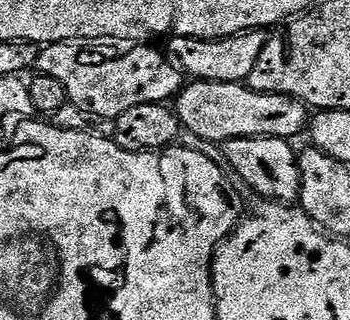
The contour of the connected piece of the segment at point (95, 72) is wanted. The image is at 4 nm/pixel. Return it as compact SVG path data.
M50 42L41 49L36 57L35 69L46 76L54 76L54 80L62 83L62 88L66 88L66 96L69 103L77 106L81 112L91 116L93 119L111 118L115 120L122 116L122 112L130 112L130 108L138 108L138 104L161 104L175 99L176 95L184 89L186 85L186 75L175 61L163 49L155 50L152 44L136 44L131 47L129 54L124 54L121 58L108 58L105 62L95 62L88 55L88 50L84 44L76 42Z

